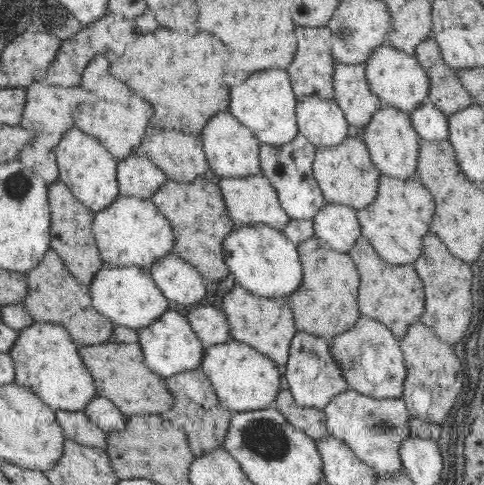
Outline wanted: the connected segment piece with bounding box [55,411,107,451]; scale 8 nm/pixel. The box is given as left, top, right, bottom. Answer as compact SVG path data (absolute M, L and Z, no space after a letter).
M56 411L56 419L66 439L106 451L106 432L92 423L84 412Z

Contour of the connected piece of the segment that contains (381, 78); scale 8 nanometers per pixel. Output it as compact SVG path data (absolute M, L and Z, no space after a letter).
M388 43L374 48L372 55L364 64L364 74L368 85L370 85L370 90L380 98L383 105L394 107L405 113L420 106L420 102L426 101L428 92L430 92L428 73L419 64L417 58L392 47Z

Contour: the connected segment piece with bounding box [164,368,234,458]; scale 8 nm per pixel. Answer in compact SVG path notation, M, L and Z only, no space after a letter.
M202 369L188 370L164 377L164 382L175 398L170 416L176 416L176 414L178 414L178 418L182 416L181 429L187 438L187 446L195 455L195 458L200 458L206 452L221 448L225 442L234 413L220 405L219 398L213 392L210 379L202 372Z

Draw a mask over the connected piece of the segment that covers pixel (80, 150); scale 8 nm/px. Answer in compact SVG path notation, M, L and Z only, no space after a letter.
M80 127L67 130L57 147L54 148L59 169L59 179L68 185L71 194L93 213L108 208L119 193L117 178L118 160L97 141L96 137L86 134Z

